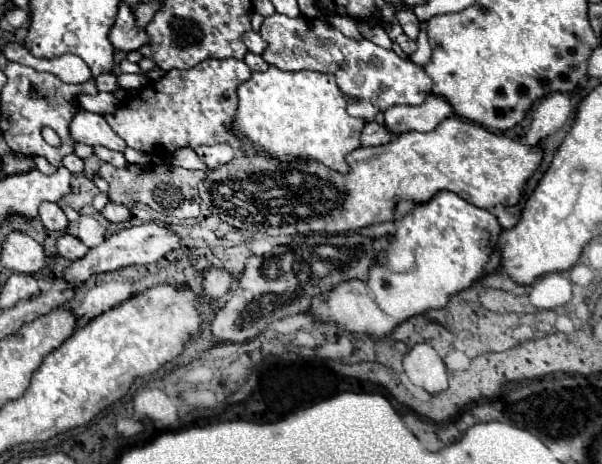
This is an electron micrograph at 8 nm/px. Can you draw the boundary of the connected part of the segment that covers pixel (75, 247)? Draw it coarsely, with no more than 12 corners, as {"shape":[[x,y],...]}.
{"shape":[[60,235],[56,249],[62,257],[76,261],[88,247],[74,235]]}

